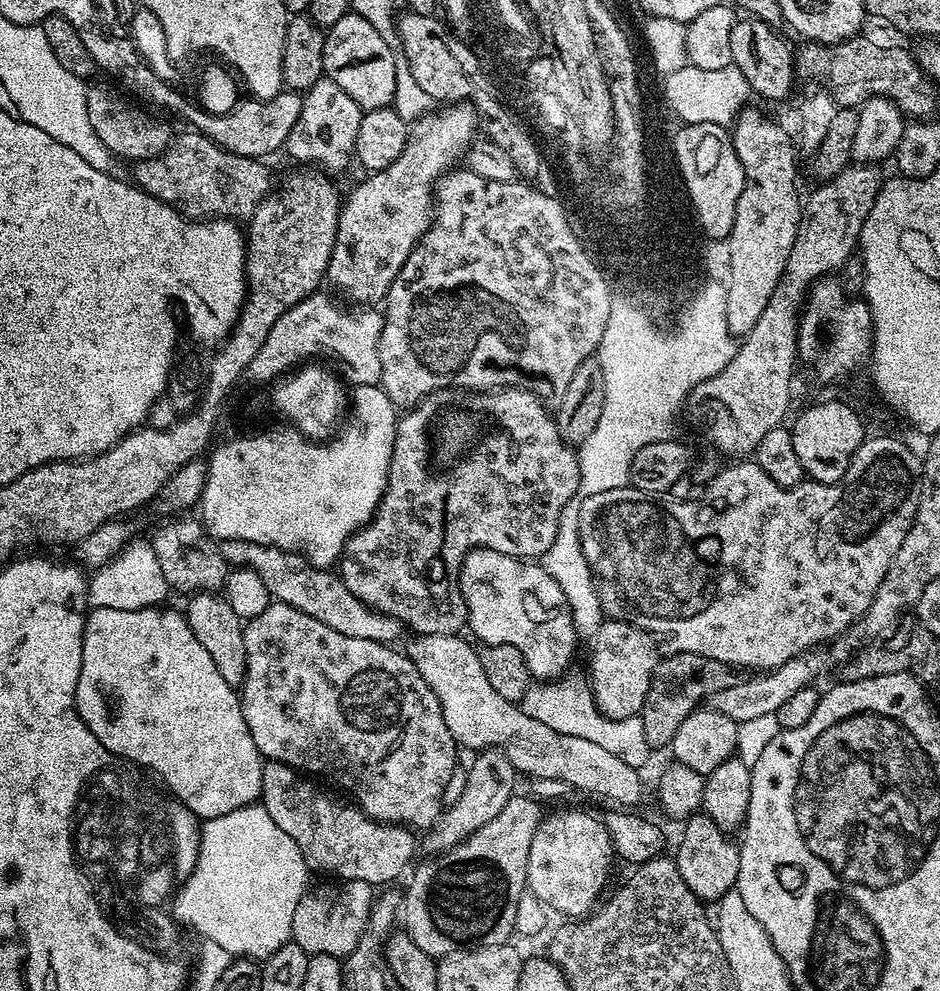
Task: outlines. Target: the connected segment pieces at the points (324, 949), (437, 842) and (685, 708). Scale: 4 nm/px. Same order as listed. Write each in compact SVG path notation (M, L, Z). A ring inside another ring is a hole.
M336 878L329 881L311 885L299 899L291 922L291 939L309 955L324 953L343 958L356 949L368 925L376 892L373 885L361 879Z
M484 750L475 757L472 764L467 765L465 790L459 795L458 800L453 804L447 805L441 811L440 817L427 829L422 836L422 848L428 854L439 854L450 850L455 844L460 844L474 830L486 826L490 818L494 818L506 806L506 802L514 795L512 788L518 779L516 768L509 760L504 757L499 750Z
M674 652L665 657L665 660L663 657L656 665L650 690L646 694L644 709L639 714L642 730L646 734L646 742L652 750L667 749L671 745L678 726L682 726L682 722L691 712L695 712L716 692L734 686L738 679L737 669L718 662L714 658L706 658L702 654Z

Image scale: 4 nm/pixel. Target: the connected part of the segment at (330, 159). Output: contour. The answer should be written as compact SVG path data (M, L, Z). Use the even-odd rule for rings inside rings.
M327 78L314 82L314 86L303 93L304 105L294 130L290 130L290 138L286 138L283 151L289 152L296 160L302 160L306 166L319 166L325 173L337 174L353 159L358 138L358 126L362 122L364 112L338 86L338 82Z

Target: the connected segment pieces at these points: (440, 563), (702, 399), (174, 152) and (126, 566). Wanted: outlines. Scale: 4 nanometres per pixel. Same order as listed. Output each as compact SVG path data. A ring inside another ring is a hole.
M504 386L499 390L465 390L462 388L443 388L440 392L432 392L427 398L420 401L419 404L407 409L399 417L396 425L396 442L394 444L394 450L392 451L392 461L390 462L390 470L388 471L388 485L384 491L383 498L380 499L380 504L376 508L376 512L373 514L371 520L364 525L363 528L359 528L357 532L350 537L344 544L343 553L338 561L338 575L340 581L346 586L346 590L350 590L350 594L354 594L354 598L358 598L366 605L367 608L373 608L378 610L382 614L386 614L399 620L401 625L405 629L413 628L413 633L421 636L433 636L434 634L442 634L443 636L454 636L465 631L468 623L468 604L464 600L464 595L460 593L460 565L459 561L463 560L464 555L467 552L472 551L474 548L486 548L491 546L494 550L498 550L502 554L507 556L514 556L517 558L540 558L543 557L545 552L550 550L550 546L554 542L554 538L558 534L558 526L560 525L560 516L569 507L568 504L571 500L577 499L576 491L580 485L580 467L578 466L578 452L573 445L567 444L562 438L562 434L558 430L553 413L547 412L545 401L541 397L537 396L535 391L529 390L524 386Z
M849 163L837 176L823 181L812 193L807 193L802 204L802 215L798 234L794 238L794 246L790 250L790 258L786 258L786 270L776 283L774 294L762 310L762 318L743 337L736 349L736 355L722 370L697 388L693 388L686 401L687 407L704 423L704 436L724 456L732 458L748 458L755 453L758 442L770 430L781 427L785 423L784 415L788 412L788 395L792 392L792 371L798 368L796 336L800 332L800 314L804 307L809 288L818 280L831 277L843 269L844 263L857 251L862 234L862 226L874 206L880 193L882 183L881 169L871 164Z
M187 130L180 137L173 139L167 148L156 156L146 157L135 161L131 165L131 179L139 187L152 196L164 200L167 204L179 206L184 215L189 218L227 218L237 222L251 220L256 208L273 191L272 172L267 168L265 161L250 156L239 156L233 152L226 152L219 148L209 136L201 132Z
M133 538L128 546L108 564L95 569L88 580L87 603L92 608L134 609L157 605L170 592L166 578L160 572L158 558L147 539Z

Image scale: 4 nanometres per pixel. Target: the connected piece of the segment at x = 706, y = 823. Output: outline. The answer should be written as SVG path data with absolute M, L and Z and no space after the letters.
M697 814L683 821L684 833L680 836L680 845L676 848L674 859L678 866L678 874L682 874L682 882L690 886L690 890L701 902L718 902L733 891L738 878L740 850L737 841L731 840L729 833L720 828L709 816Z

